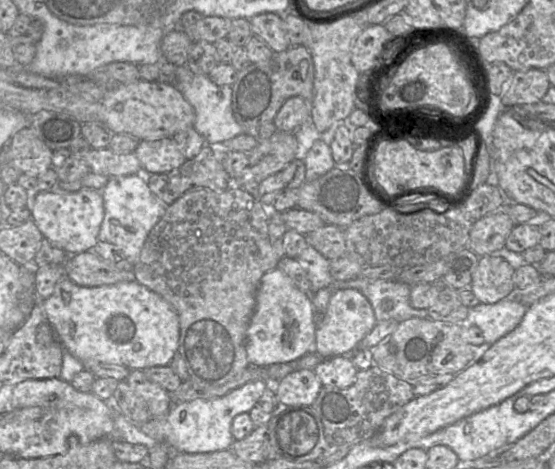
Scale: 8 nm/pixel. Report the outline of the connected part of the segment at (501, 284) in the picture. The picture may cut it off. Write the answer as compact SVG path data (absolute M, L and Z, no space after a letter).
M480 257L470 287L480 303L495 303L514 296L515 268L503 257Z

